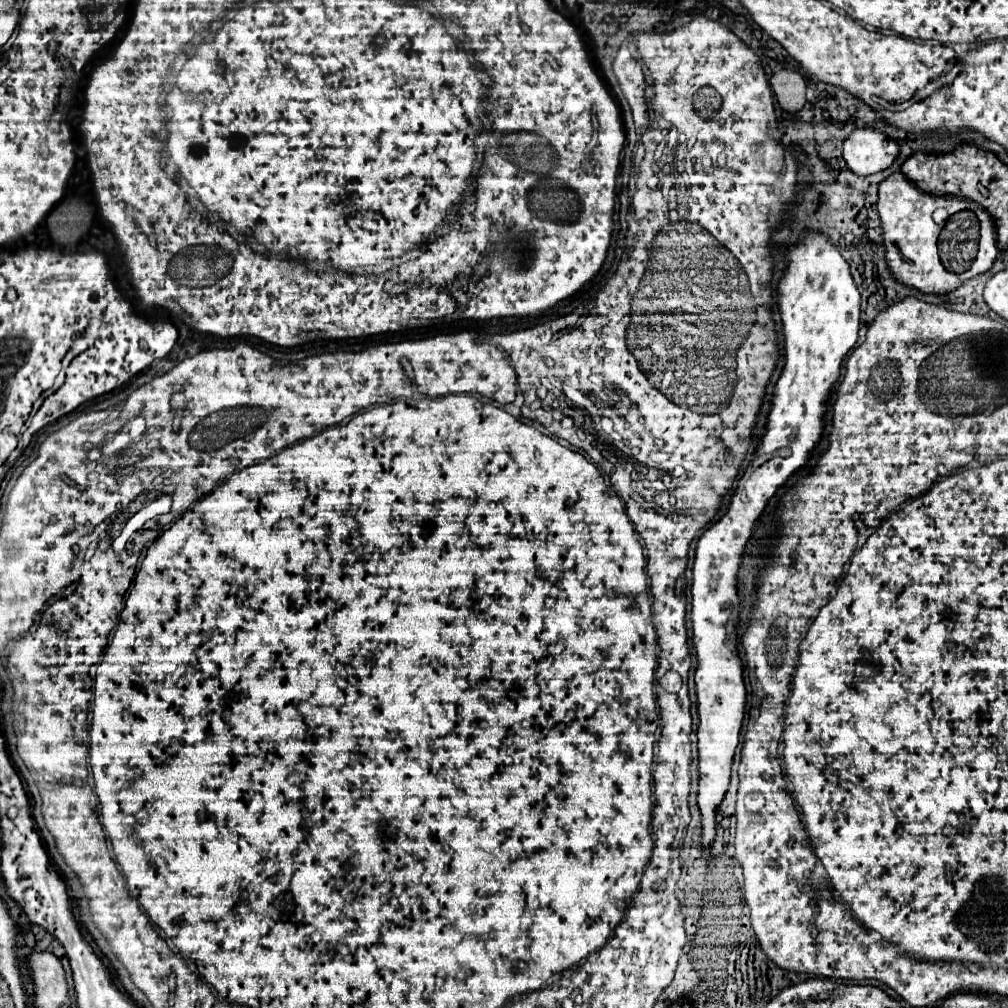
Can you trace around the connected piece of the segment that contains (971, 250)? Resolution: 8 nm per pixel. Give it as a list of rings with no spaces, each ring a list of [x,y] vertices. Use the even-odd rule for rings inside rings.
[[[892,173],[884,183],[880,183],[880,197],[876,207],[882,223],[886,261],[892,277],[906,287],[918,289],[920,293],[946,295],[958,289],[964,281],[990,271],[998,257],[994,223],[988,217],[988,213],[984,213],[984,209],[972,201],[956,199],[956,197],[924,195],[922,191],[916,191],[916,185],[908,183],[902,173]],[[938,207],[948,209],[950,215],[962,213],[960,249],[958,249],[958,237],[954,237],[954,251],[944,251],[944,265],[938,255],[940,225],[932,221],[932,213]],[[894,247],[898,251],[894,251]]]

